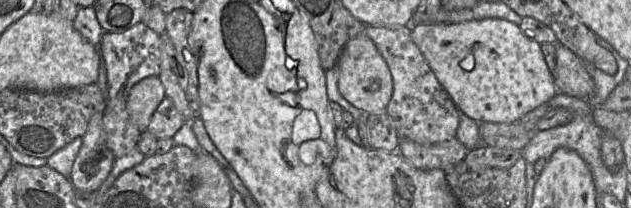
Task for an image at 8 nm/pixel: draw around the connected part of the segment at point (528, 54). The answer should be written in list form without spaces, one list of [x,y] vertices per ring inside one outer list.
[[[506,19],[411,25],[411,37],[458,110],[476,122],[517,123],[528,112],[548,103],[557,94],[540,44],[525,36],[518,25]]]

